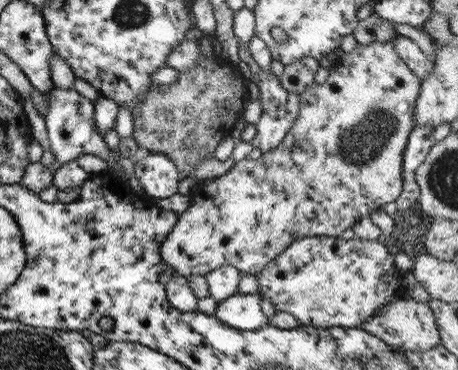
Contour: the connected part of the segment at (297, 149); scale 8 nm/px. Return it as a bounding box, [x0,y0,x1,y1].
[160,41,419,278]

